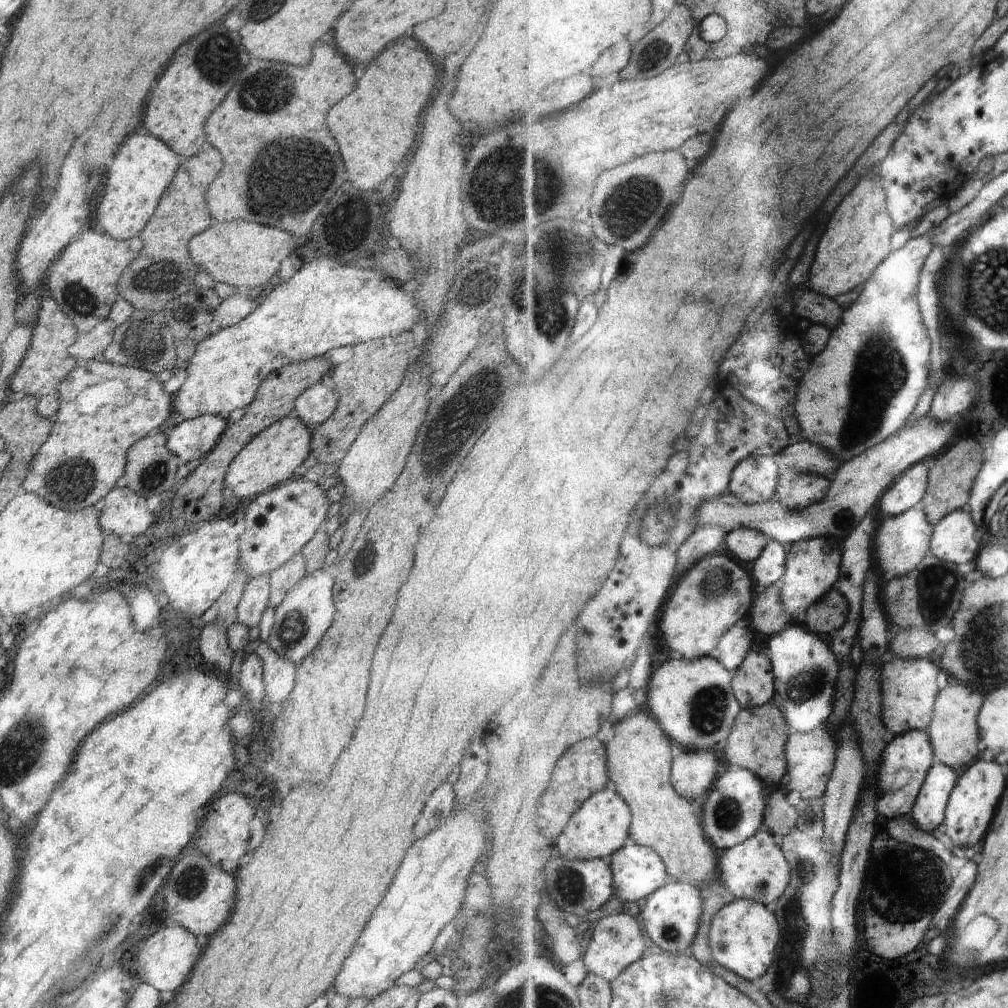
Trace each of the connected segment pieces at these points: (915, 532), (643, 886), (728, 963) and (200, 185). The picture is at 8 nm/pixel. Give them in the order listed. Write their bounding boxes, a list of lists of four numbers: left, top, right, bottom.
[[875,503,937,584],[609,842,672,908],[710,899,784,982],[118,147,224,312]]

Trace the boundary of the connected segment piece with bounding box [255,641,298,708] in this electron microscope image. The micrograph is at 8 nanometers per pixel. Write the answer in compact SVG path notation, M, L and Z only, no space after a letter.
M267 641L261 642L255 654L262 660L266 695L276 708L278 704L289 698L295 686L298 665L284 656L279 656L274 649L270 648Z

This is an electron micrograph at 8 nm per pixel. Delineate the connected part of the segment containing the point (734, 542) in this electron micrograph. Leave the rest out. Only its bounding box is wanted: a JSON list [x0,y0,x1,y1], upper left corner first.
[724,528,771,562]

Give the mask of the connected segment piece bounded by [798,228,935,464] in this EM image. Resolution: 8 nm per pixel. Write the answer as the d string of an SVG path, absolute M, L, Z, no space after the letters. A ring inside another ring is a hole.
M931 229L929 233L922 235L921 237L911 238L903 248L896 249L893 253L878 267L877 272L871 278L871 280L865 285L865 289L861 292L858 300L843 313L843 320L838 328L833 329L833 333L824 352L819 355L811 357L810 370L804 376L801 385L799 387L799 419L802 437L808 441L819 444L824 448L827 448L838 457L843 464L854 460L866 450L870 450L877 444L886 442L888 438L894 436L897 432L904 429L908 424L910 416L914 414L914 410L918 408L918 403L922 400L922 396L928 392L928 386L930 386L932 370L930 366L930 360L932 360L932 342L930 339L930 330L928 326L924 324L924 318L920 311L920 302L918 302L918 286L920 286L920 276L922 276L922 270L924 270L924 264L928 260L928 256L932 254L934 248L934 229Z

